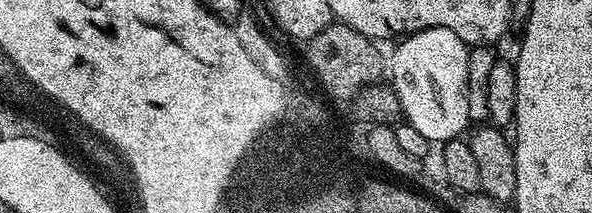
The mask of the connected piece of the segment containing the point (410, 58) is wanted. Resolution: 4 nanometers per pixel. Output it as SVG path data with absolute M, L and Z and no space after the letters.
M424 28L421 32L405 35L390 56L391 91L400 100L403 119L422 138L429 142L443 142L463 137L464 127L470 124L468 101L468 53L469 45L445 28Z

